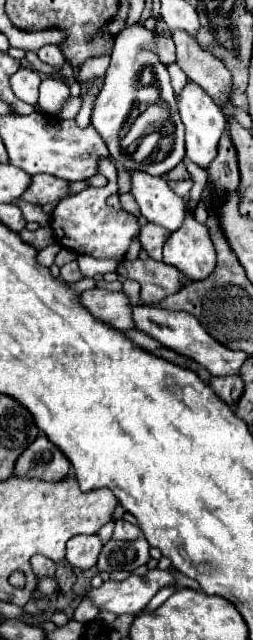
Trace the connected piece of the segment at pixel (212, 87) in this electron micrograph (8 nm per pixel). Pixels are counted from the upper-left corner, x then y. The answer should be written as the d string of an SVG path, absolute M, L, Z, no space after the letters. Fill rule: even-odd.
M172 30L172 40L176 44L178 66L184 70L184 74L192 82L200 84L200 88L212 96L218 108L224 108L232 94L232 76L228 68L212 52L202 50L196 38L188 32Z

